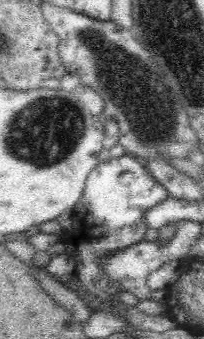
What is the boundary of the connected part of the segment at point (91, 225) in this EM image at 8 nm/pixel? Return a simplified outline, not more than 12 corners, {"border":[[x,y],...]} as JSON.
{"border":[[139,158],[100,159],[45,269],[122,305],[106,255],[144,241],[168,190]]}

